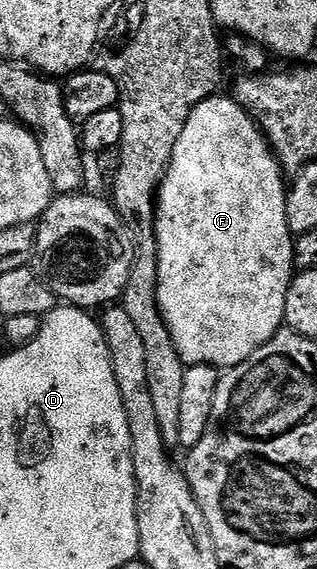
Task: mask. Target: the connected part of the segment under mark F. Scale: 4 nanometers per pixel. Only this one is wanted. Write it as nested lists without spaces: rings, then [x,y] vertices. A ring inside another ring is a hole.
[[[214,93],[204,99],[191,113],[187,125],[183,125],[183,133],[179,133],[179,141],[175,141],[173,156],[161,185],[157,189],[157,248],[159,249],[159,277],[157,278],[157,300],[163,321],[171,333],[171,341],[175,341],[175,349],[179,357],[187,365],[211,365],[218,369],[228,369],[247,361],[255,349],[267,345],[282,330],[285,322],[285,306],[287,305],[287,289],[295,274],[293,245],[295,236],[289,232],[287,225],[287,179],[283,168],[277,161],[265,134],[261,132],[256,121],[231,97],[224,99],[221,93]]]

